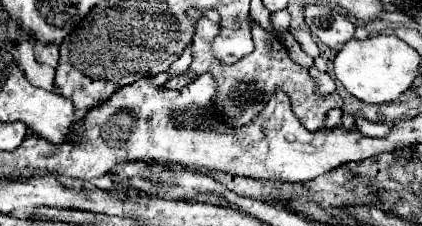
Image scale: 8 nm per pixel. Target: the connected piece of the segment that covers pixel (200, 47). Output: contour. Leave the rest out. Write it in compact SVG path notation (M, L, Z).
M202 18L196 24L196 36L192 42L192 64L188 68L190 74L194 76L202 76L202 74L212 74L212 78L216 80L216 110L220 110L220 116L224 118L224 122L232 128L242 128L244 124L248 124L252 118L256 118L262 108L266 104L262 104L262 98L272 96L276 90L282 90L288 94L290 104L294 114L298 116L298 120L302 122L302 126L310 132L320 130L324 126L324 116L328 110L332 108L342 108L342 98L338 94L332 94L328 98L316 98L314 94L314 86L312 86L312 78L308 76L306 68L300 68L298 64L294 64L280 40L276 40L274 36L270 36L262 26L250 18L251 36L256 48L250 56L238 60L234 66L222 66L212 54L210 54L210 42L212 38L218 34L221 25L210 22L208 18Z

